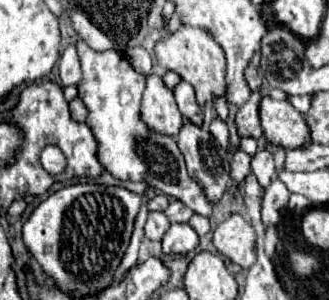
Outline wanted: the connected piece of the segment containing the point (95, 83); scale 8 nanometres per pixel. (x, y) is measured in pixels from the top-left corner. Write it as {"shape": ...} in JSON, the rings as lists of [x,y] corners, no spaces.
{"shape":[[[83,40],[77,42],[81,54],[83,78],[77,84],[79,98],[87,106],[87,126],[91,128],[97,140],[97,158],[107,172],[119,180],[143,180],[159,194],[173,196],[189,206],[195,214],[209,218],[213,206],[205,198],[201,186],[189,178],[183,154],[177,148],[173,136],[157,134],[147,128],[141,120],[141,94],[145,90],[145,76],[139,74],[129,60],[117,50],[95,52]]]}

